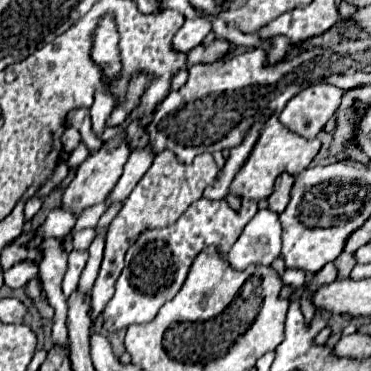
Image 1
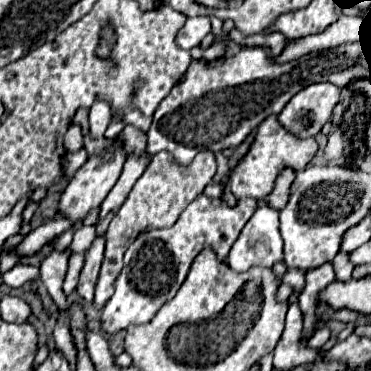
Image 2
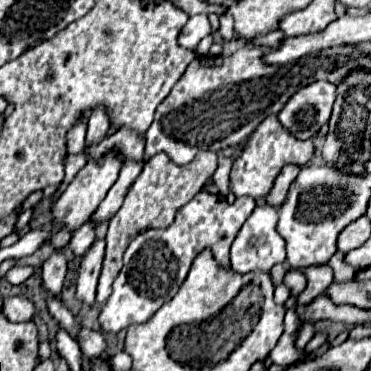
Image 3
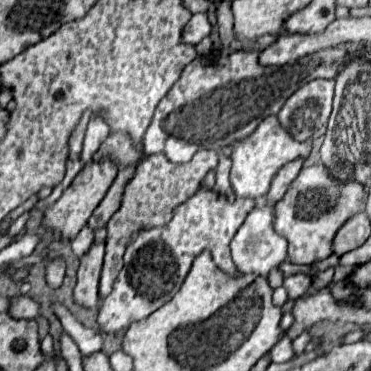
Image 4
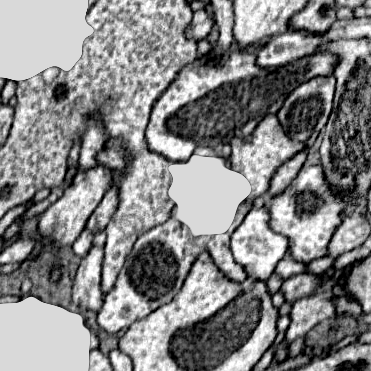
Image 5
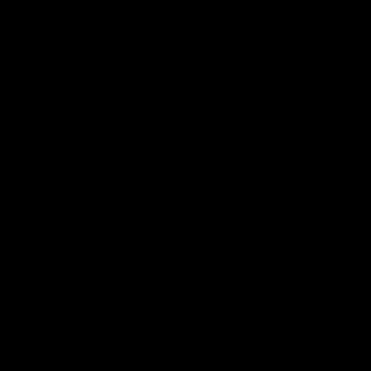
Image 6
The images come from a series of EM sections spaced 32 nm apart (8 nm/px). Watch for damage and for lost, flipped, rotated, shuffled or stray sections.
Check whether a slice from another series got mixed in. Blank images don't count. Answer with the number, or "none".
none

